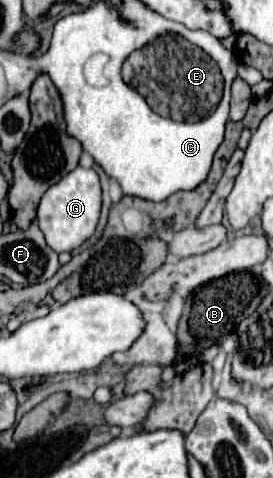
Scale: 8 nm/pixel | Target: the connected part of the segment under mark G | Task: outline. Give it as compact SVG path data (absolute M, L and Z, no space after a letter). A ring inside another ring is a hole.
M76 167L66 177L62 177L56 185L52 185L38 207L38 225L44 233L46 245L50 245L56 253L68 251L72 253L84 241L88 241L98 225L100 219L100 205L102 205L102 191L100 181L94 169Z

